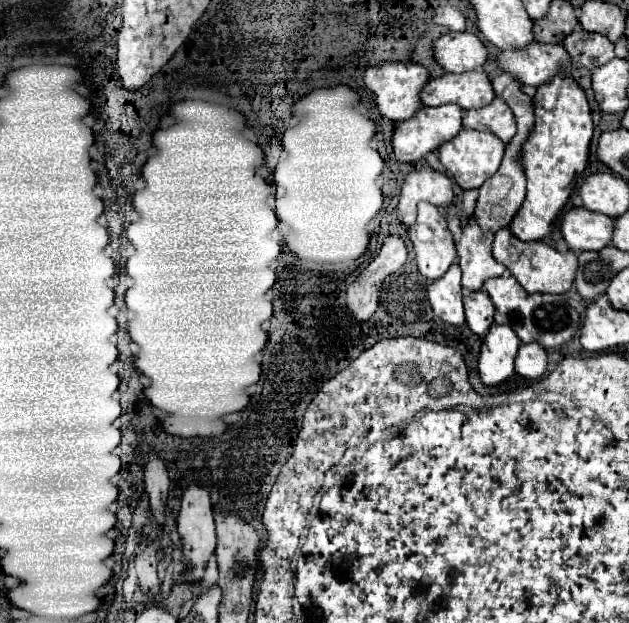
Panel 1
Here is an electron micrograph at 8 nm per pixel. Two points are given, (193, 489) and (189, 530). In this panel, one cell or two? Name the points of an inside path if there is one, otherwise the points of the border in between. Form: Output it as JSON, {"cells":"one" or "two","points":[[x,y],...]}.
{"cells":"one","points":[[194,511]]}

